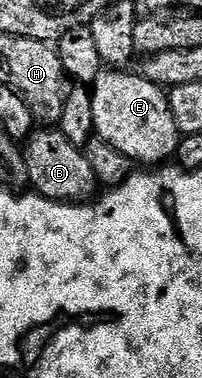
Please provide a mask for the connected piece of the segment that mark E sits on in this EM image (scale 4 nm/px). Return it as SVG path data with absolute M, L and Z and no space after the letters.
M103 68L92 85L92 118L95 135L112 144L116 152L124 152L124 156L128 156L131 163L145 164L150 168L169 163L177 155L178 143L184 136L178 131L176 116L172 116L167 91L152 80L142 77L141 73L126 73L130 72L123 72L118 68Z

